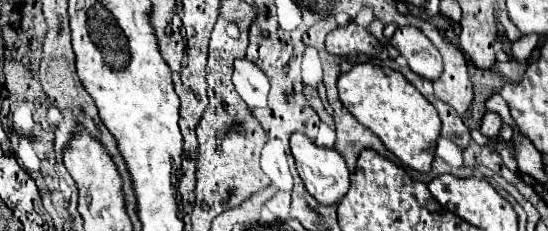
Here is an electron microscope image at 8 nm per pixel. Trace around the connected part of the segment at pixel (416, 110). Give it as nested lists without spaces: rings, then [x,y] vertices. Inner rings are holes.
[[[359,63],[359,65],[353,65],[349,73],[343,73],[339,77],[337,87],[339,87],[339,99],[343,101],[347,111],[361,125],[371,129],[383,141],[383,145],[393,155],[399,157],[399,161],[405,167],[411,167],[411,169],[421,171],[421,173],[427,173],[431,169],[435,145],[437,145],[437,139],[439,139],[439,133],[441,133],[441,119],[439,119],[435,107],[399,71],[383,69],[383,67],[377,67],[377,65],[371,65],[371,63]]]

